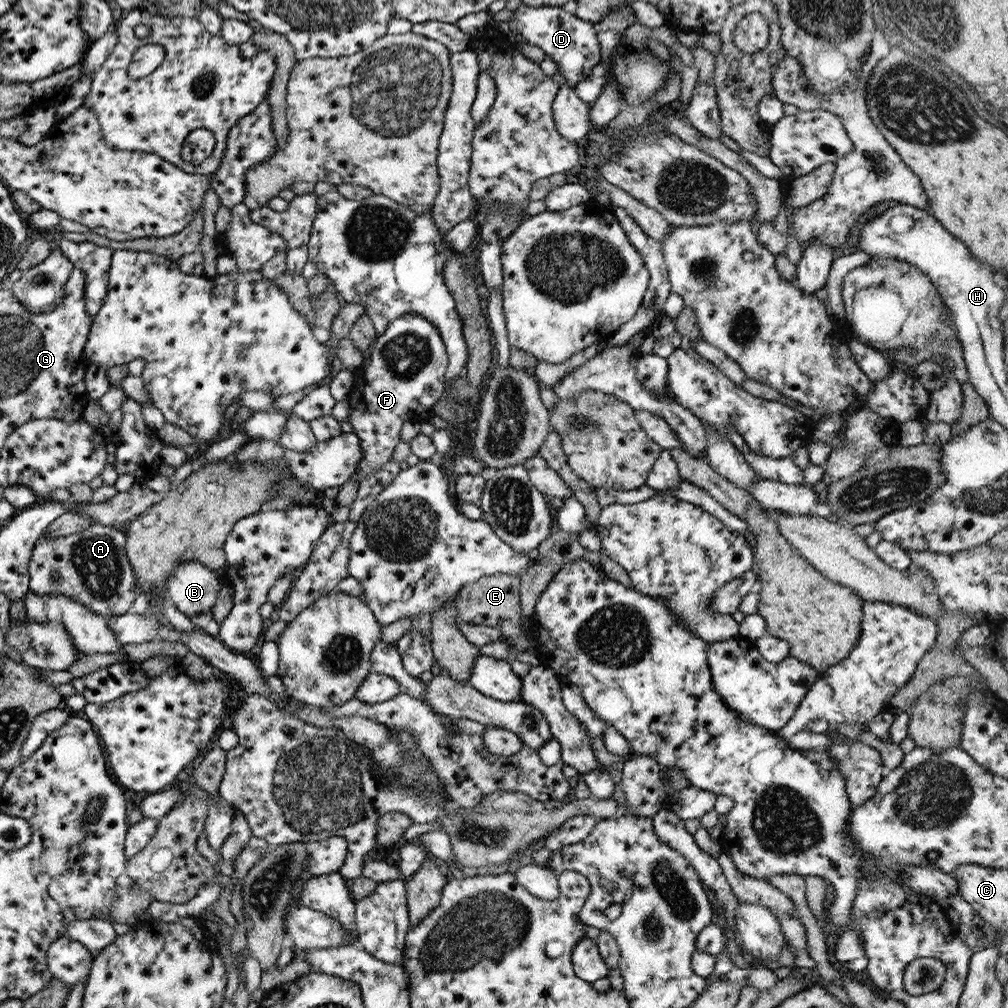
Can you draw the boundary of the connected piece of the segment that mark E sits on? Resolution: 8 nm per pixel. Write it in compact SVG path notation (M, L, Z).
M491 574L462 587L455 598L458 622L491 626L508 638L518 638L525 634L519 628L519 623L523 619L519 606L519 581L515 574Z

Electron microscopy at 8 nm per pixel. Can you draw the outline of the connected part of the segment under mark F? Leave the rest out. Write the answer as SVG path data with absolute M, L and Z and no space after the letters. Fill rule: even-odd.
M407 312L391 320L381 336L377 336L369 358L360 368L363 381L355 387L349 398L349 416L353 434L359 438L363 458L357 462L357 472L351 479L369 475L381 469L392 458L395 445L399 443L403 422L427 421L431 408L445 393L445 367L447 353L437 329L425 317Z

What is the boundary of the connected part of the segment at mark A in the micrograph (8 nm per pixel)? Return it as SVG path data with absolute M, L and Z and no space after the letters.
M97 524L60 538L39 537L29 556L28 590L37 595L63 593L101 616L127 613L138 592L135 573L125 555L125 541L119 530Z

